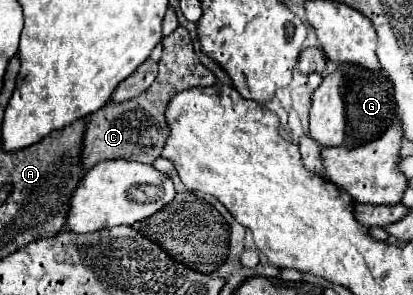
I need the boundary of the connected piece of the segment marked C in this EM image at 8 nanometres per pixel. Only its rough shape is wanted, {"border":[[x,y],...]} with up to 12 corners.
{"border":[[190,32],[164,36],[146,92],[90,114],[82,164],[152,164],[170,126],[166,106],[216,76]]}

